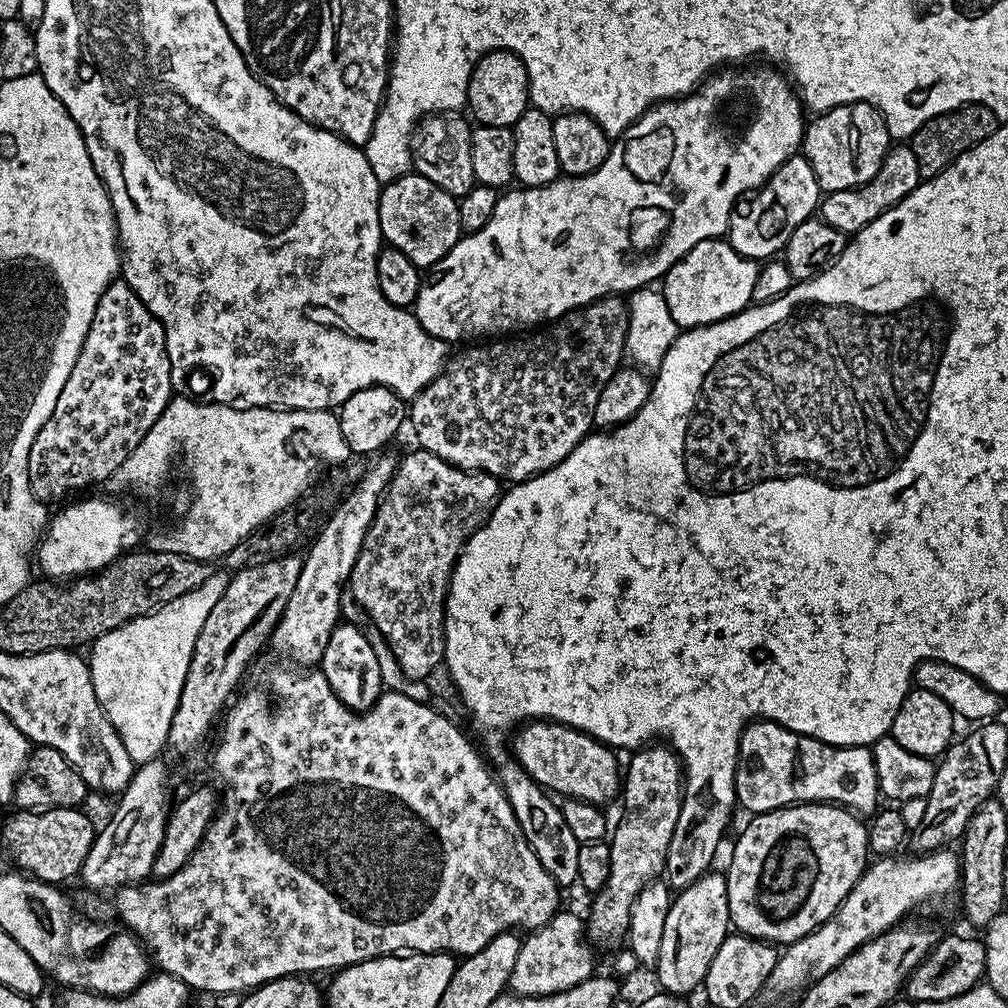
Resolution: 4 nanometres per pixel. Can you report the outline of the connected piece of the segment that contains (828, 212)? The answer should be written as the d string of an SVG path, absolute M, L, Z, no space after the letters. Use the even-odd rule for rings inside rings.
M889 147L878 174L874 174L874 178L870 178L870 182L866 182L860 188L829 192L821 199L818 205L819 219L825 220L830 226L834 226L834 230L845 234L861 232L866 225L874 222L874 218L878 218L898 202L902 202L902 198L906 198L906 194L910 194L920 185L921 179L918 158L914 158L912 147Z

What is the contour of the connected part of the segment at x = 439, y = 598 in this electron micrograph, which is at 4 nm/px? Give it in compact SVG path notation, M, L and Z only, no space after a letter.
M423 450L415 451L410 453L405 460L401 459L397 463L396 473L392 475L392 480L384 491L383 498L380 499L380 504L374 514L374 522L369 526L366 538L362 542L362 550L354 562L354 570L350 577L350 591L362 610L372 619L372 624L388 640L388 644L397 656L398 665L406 676L427 681L431 672L436 667L439 669L444 662L444 599L448 597L448 577L452 574L452 568L460 556L460 550L463 548L464 542L470 539L473 532L487 520L489 512L496 505L496 501L500 499L502 484L494 476L486 476L479 472L464 472L461 468L456 468L453 464L447 464L442 458L438 458L434 454Z

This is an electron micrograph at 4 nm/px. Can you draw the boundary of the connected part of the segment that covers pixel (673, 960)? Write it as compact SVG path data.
M709 870L703 876L699 876L694 883L688 888L677 891L675 893L670 910L666 914L666 926L662 929L662 950L658 950L658 958L654 965L656 976L660 979L659 987L666 992L675 992L677 994L689 994L701 987L706 978L706 974L710 970L710 962L714 962L714 954L718 954L718 946L722 946L722 942L730 935L730 910L728 909L728 877L723 871Z

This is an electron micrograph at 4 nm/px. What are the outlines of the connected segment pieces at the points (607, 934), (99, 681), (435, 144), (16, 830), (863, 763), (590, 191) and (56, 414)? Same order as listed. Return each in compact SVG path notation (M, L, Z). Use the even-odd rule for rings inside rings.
M644 746L633 751L632 756L626 760L626 767L622 772L622 800L628 809L620 816L620 821L615 821L610 832L610 874L606 878L606 886L591 897L592 909L586 915L586 928L591 939L604 944L608 939L623 941L628 934L630 922L630 910L638 898L638 894L647 884L653 883L656 876L665 871L664 863L670 850L670 838L674 834L674 826L678 826L678 814L682 799L682 765L679 756L671 747L652 748Z
M214 570L210 578L195 590L187 591L181 597L174 598L174 601L164 603L155 611L118 626L110 634L110 638L95 641L91 649L93 652L87 653L88 669L92 675L94 690L98 694L98 702L106 718L110 718L114 730L122 738L133 764L139 766L150 762L161 755L160 751L165 751L170 734L170 722L174 722L174 710L178 710L178 698L186 682L186 670L190 670L194 643L197 642L207 615L214 610L215 603L222 598L228 585L229 573Z
M460 114L425 116L412 134L412 162L417 176L425 176L434 186L457 198L465 196L477 185L474 162L470 159L470 138L473 125Z
M45 808L43 810L16 810L4 824L4 848L19 871L45 880L48 884L63 885L63 880L79 877L80 867L90 854L90 846L96 840L97 825L92 825L90 817L80 808Z
M759 719L745 728L740 736L740 745L736 751L736 798L739 807L745 808L748 814L759 814L762 812L772 812L776 808L786 808L797 802L827 802L829 804L839 804L857 814L872 814L877 811L878 803L881 799L880 787L878 786L878 774L874 766L872 749L868 746L857 746L854 748L838 748L835 744L823 744L821 740L815 740L812 736L799 736L796 732L791 732L788 728L775 724L773 720Z
M728 72L722 73L721 76L715 75L709 75L689 95L662 100L646 109L621 136L611 141L606 162L602 162L598 170L585 176L558 178L541 188L520 186L515 189L517 192L505 191L497 199L494 214L490 214L490 222L486 222L482 230L461 235L459 242L446 253L444 259L432 265L427 275L421 279L414 305L414 315L416 321L422 326L422 330L426 330L433 340L449 342L455 342L455 340L476 342L479 341L476 340L479 336L496 338L501 334L516 334L521 330L532 330L537 326L547 325L567 312L573 312L576 308L593 304L595 300L601 300L603 296L631 294L637 289L655 285L670 270L670 266L677 264L691 248L698 246L698 242L723 237L728 231L728 215L732 213L736 201L741 196L755 192L761 184L772 177L774 170L778 170L778 166L782 166L782 162L786 162L801 151L804 143L806 115L804 116L805 109L802 107L801 97L797 93L796 96L792 93L793 85L791 83L788 85L776 72L760 72L757 76L731 76Z
M117 278L98 298L78 362L74 362L66 386L55 393L56 405L48 421L35 429L36 437L27 456L32 492L39 500L51 504L92 484L109 481L173 396L162 322L146 310L123 278Z

